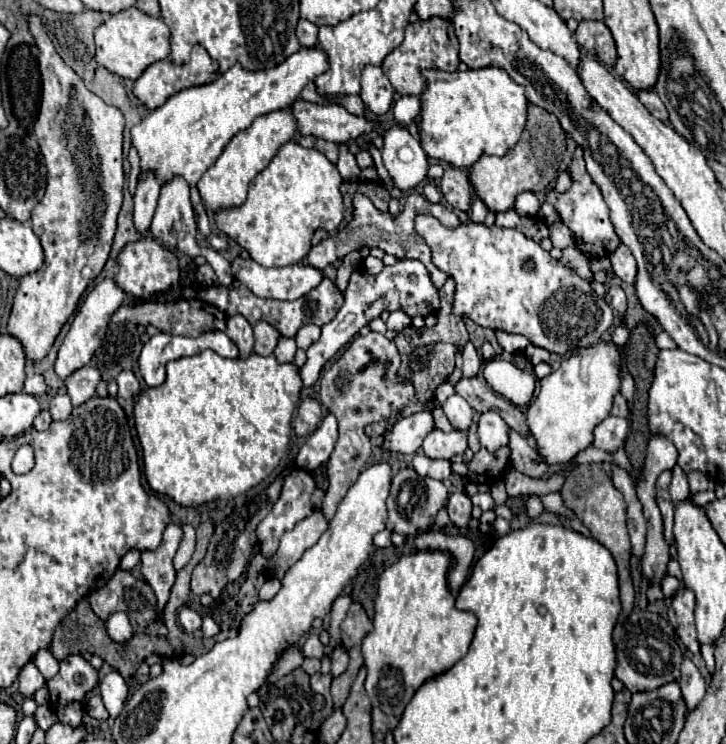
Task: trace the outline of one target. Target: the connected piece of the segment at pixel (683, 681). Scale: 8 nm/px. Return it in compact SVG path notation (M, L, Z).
M686 656L682 660L682 674L680 674L678 684L682 688L688 710L690 710L690 706L698 706L698 698L702 698L702 694L706 694L706 682L704 682L700 670L694 666L694 662Z

